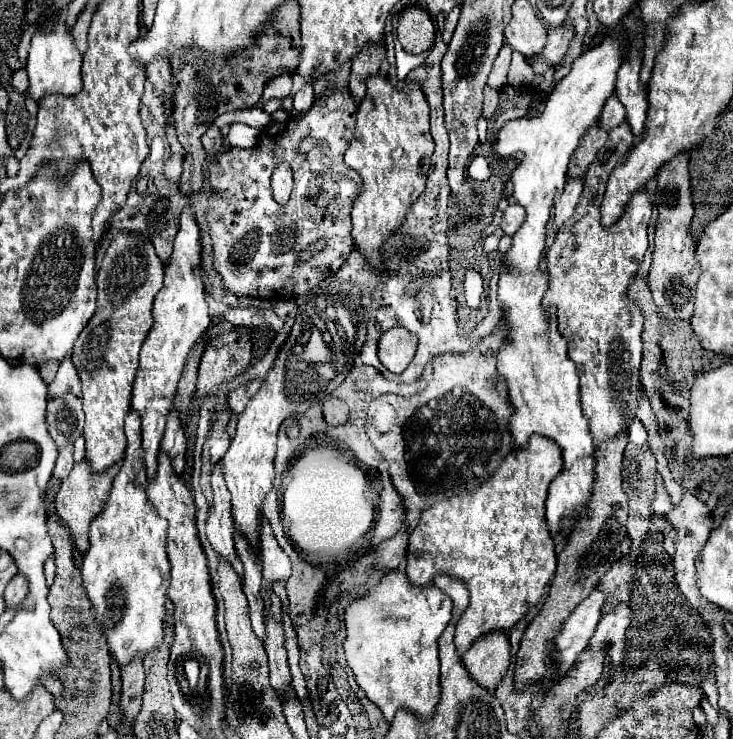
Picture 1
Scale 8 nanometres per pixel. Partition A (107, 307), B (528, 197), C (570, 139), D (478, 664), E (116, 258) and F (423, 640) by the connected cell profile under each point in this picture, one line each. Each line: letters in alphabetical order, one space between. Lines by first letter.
A E
B C
D
F

